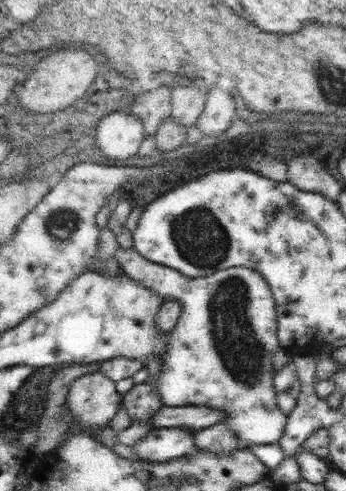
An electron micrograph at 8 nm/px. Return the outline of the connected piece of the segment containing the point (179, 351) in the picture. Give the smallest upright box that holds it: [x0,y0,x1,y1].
[114,248,286,446]

